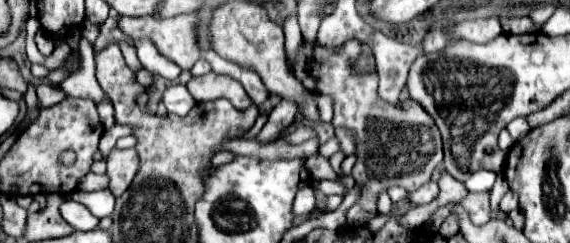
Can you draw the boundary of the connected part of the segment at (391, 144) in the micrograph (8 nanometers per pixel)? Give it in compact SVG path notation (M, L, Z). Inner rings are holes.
M349 40L337 50L323 48L315 42L303 42L293 60L293 74L309 92L333 96L333 126L355 132L357 162L351 176L355 184L361 184L361 196L347 212L349 226L363 226L377 216L377 198L381 192L391 186L403 186L409 192L417 190L431 180L433 170L443 162L441 134L439 128L435 128L435 120L411 98L401 100L397 106L381 100L377 96L377 74L357 74L353 70L353 60L359 58L359 54L361 44L357 40Z

